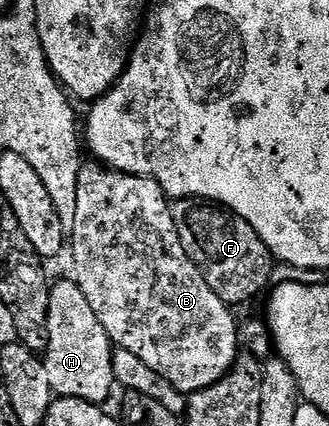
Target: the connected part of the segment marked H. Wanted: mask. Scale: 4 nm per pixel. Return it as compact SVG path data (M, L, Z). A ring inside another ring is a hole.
M76 280L69 282L54 281L49 288L49 315L47 316L47 348L43 352L43 361L47 368L47 380L51 380L54 395L61 398L79 398L84 402L105 404L109 393L115 390L113 376L114 345L109 340L109 333L99 324L99 316L91 308L87 296L79 288Z

